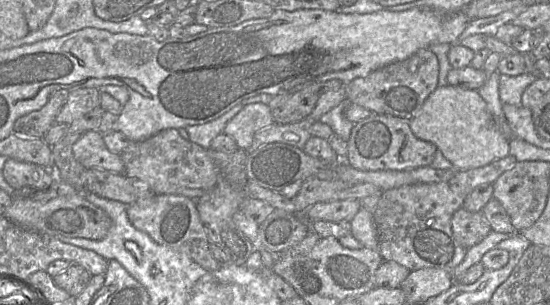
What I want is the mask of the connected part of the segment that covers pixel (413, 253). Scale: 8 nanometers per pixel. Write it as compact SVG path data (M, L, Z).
M508 154L505 158L494 160L491 163L469 170L455 171L447 181L433 183L414 183L381 192L377 206L373 211L377 231L378 252L383 261L394 261L409 271L437 268L452 274L453 269L464 259L467 249L459 245L452 234L451 218L454 212L460 209L465 198L481 184L493 184L506 170L517 161Z

